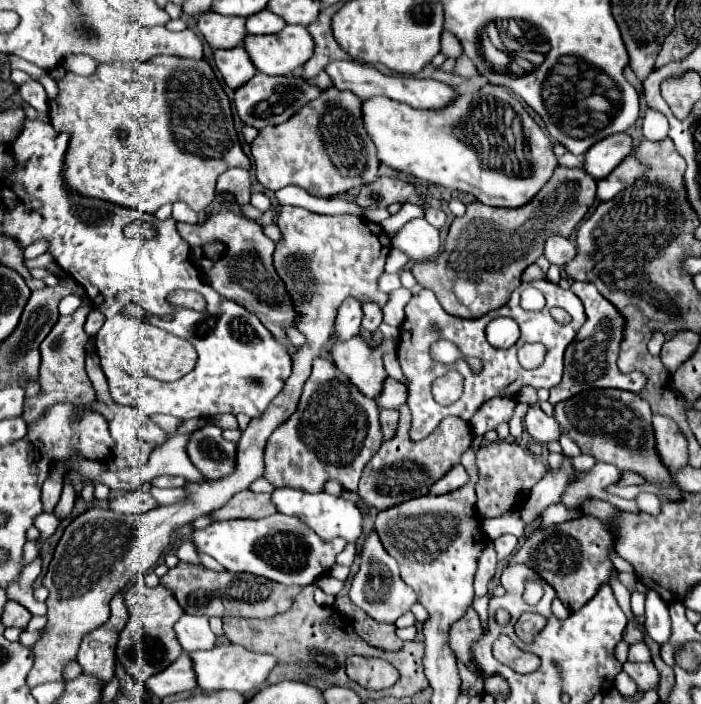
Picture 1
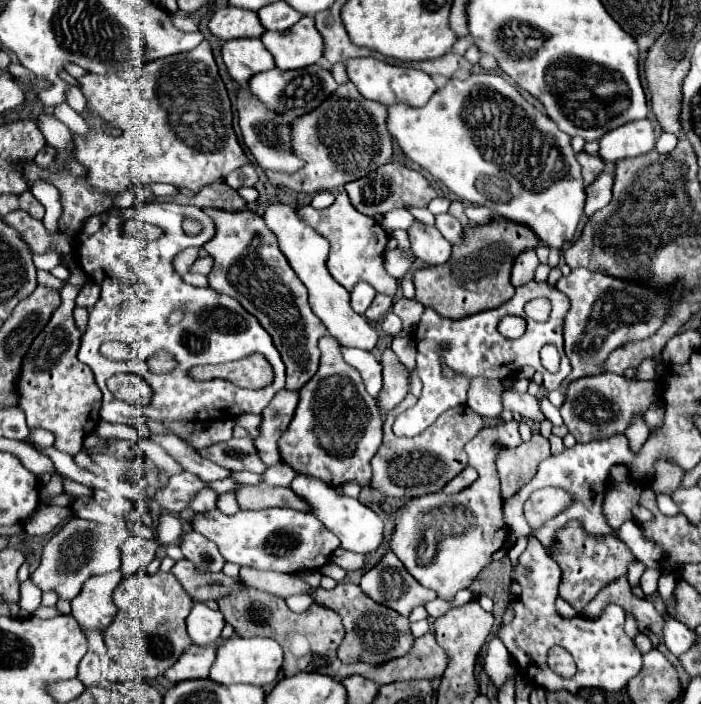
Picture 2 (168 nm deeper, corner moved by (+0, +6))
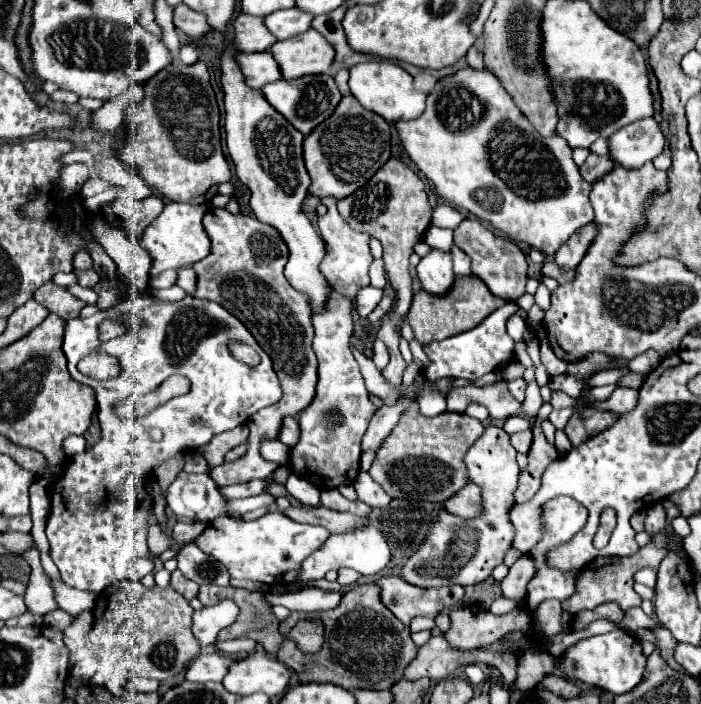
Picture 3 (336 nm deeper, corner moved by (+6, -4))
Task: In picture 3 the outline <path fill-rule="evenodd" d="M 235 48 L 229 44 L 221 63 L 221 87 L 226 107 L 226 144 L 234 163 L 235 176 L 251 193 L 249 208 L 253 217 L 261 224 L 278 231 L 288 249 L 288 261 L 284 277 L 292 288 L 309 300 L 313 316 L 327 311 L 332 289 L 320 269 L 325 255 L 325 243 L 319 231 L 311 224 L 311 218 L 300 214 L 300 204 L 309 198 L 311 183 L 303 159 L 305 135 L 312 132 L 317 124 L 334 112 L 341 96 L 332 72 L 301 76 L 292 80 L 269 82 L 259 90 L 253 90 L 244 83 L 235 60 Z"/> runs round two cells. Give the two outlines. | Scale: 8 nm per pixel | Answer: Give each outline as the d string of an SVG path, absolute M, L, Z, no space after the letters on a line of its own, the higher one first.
M229 44L229 49L222 57L221 87L226 107L226 144L234 163L235 176L251 193L248 206L253 217L261 224L275 228L287 246L289 253L284 277L295 291L309 300L313 316L323 314L327 311L332 294L329 282L320 269L325 255L325 243L319 231L312 226L308 214L300 214L300 204L304 198L309 198L308 188L311 183L303 159L305 135L274 110L264 95L261 95L261 91L246 86L244 75L237 68L233 55L235 48Z
M332 72L269 82L261 88L261 95L264 95L268 104L284 116L288 123L292 124L302 135L308 135L317 124L327 120L343 98L338 91Z

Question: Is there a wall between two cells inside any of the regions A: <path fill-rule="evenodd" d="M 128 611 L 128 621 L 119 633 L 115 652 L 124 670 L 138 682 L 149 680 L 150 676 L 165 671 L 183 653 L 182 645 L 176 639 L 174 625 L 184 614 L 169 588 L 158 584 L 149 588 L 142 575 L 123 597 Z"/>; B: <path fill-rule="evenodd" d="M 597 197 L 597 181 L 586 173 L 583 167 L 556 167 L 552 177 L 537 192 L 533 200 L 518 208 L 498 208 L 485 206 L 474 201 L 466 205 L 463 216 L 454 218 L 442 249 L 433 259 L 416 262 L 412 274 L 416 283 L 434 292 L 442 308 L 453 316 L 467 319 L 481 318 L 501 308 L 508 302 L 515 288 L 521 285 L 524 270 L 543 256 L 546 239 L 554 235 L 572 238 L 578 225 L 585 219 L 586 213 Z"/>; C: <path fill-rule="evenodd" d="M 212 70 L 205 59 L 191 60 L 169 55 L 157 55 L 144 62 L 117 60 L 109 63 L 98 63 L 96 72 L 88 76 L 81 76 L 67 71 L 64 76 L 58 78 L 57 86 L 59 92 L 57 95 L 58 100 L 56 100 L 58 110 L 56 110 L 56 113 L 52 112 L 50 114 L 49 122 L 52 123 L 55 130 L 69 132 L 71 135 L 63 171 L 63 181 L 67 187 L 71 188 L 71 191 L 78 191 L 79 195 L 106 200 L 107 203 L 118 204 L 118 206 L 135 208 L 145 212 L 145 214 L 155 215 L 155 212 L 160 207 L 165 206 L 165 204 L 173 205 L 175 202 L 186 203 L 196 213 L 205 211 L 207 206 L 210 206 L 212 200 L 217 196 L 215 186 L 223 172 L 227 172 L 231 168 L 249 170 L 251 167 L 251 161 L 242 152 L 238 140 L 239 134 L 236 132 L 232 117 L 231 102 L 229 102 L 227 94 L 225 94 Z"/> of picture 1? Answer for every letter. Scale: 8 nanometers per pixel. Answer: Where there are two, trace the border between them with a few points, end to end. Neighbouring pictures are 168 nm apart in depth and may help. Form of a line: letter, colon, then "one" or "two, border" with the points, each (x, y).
A: one
B: one
C: one

